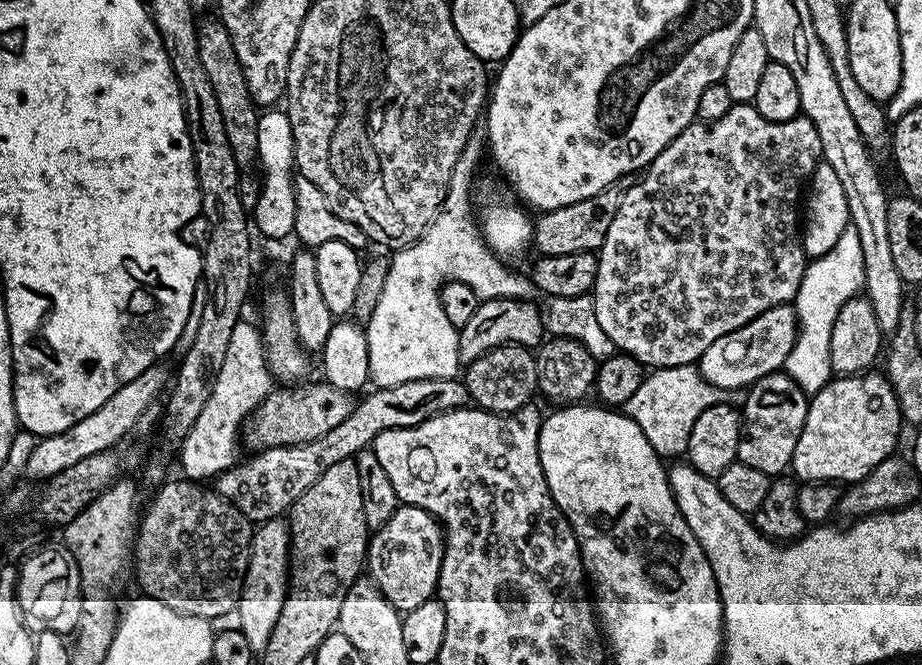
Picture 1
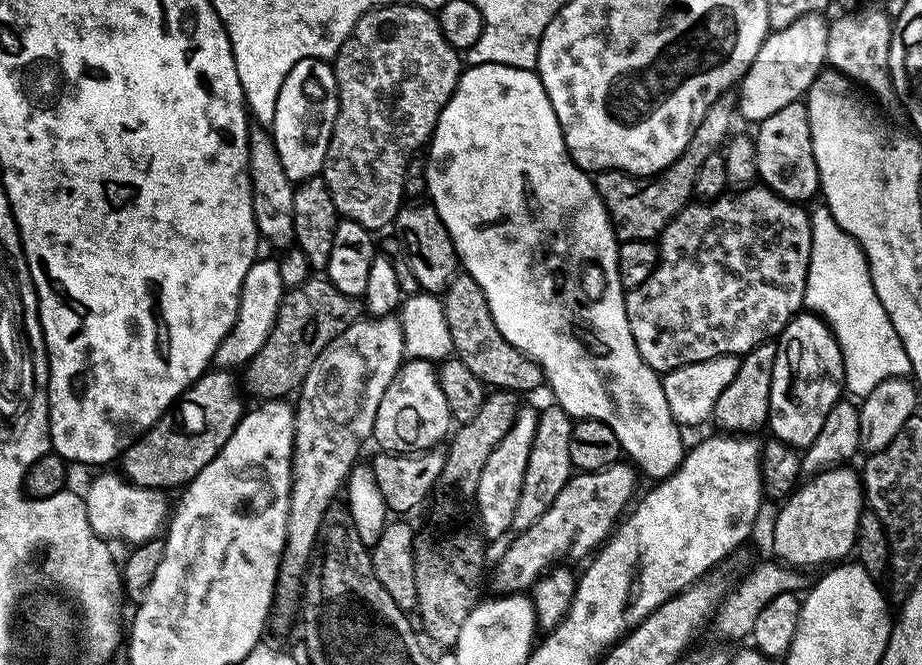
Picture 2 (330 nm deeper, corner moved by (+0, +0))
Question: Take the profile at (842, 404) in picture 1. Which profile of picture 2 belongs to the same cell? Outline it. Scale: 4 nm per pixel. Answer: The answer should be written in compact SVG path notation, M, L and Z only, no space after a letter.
M848 466L828 468L805 479L796 491L779 505L780 513L776 516L776 525L772 528L772 548L783 563L797 569L816 568L819 564L832 566L843 561L847 552L851 553L856 546L856 535L860 513L866 508L864 489L859 475L856 476Z

